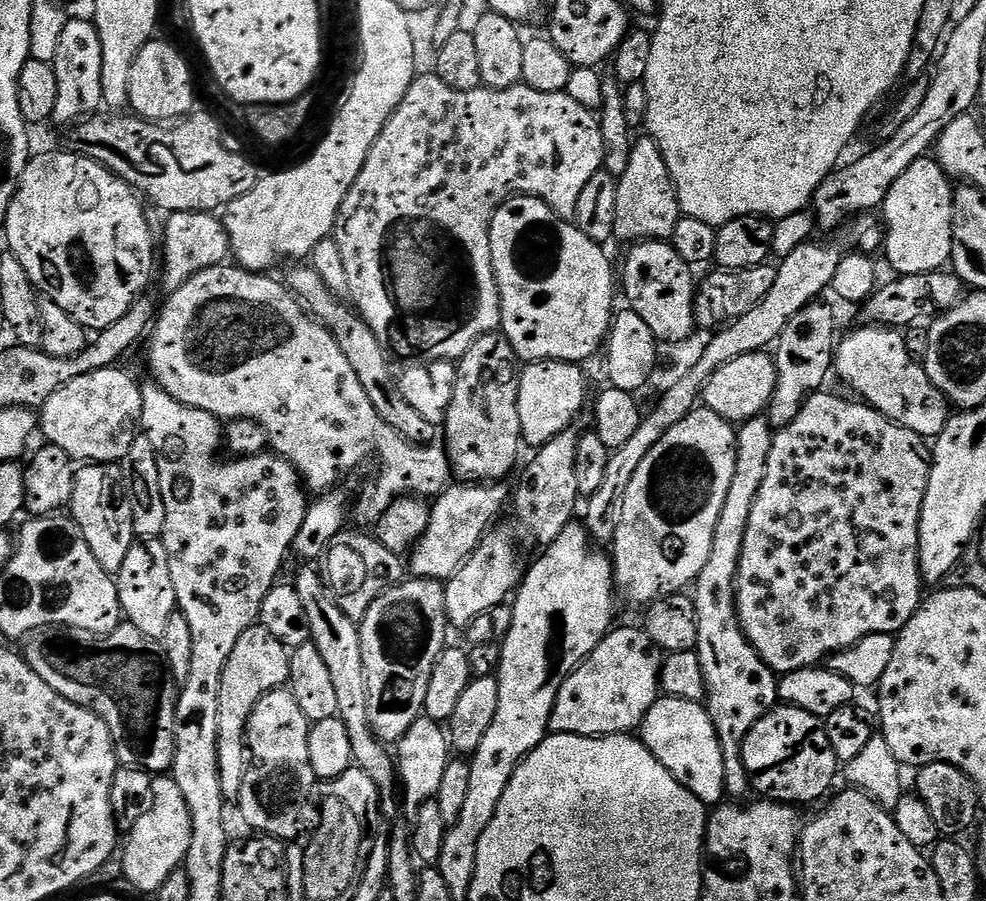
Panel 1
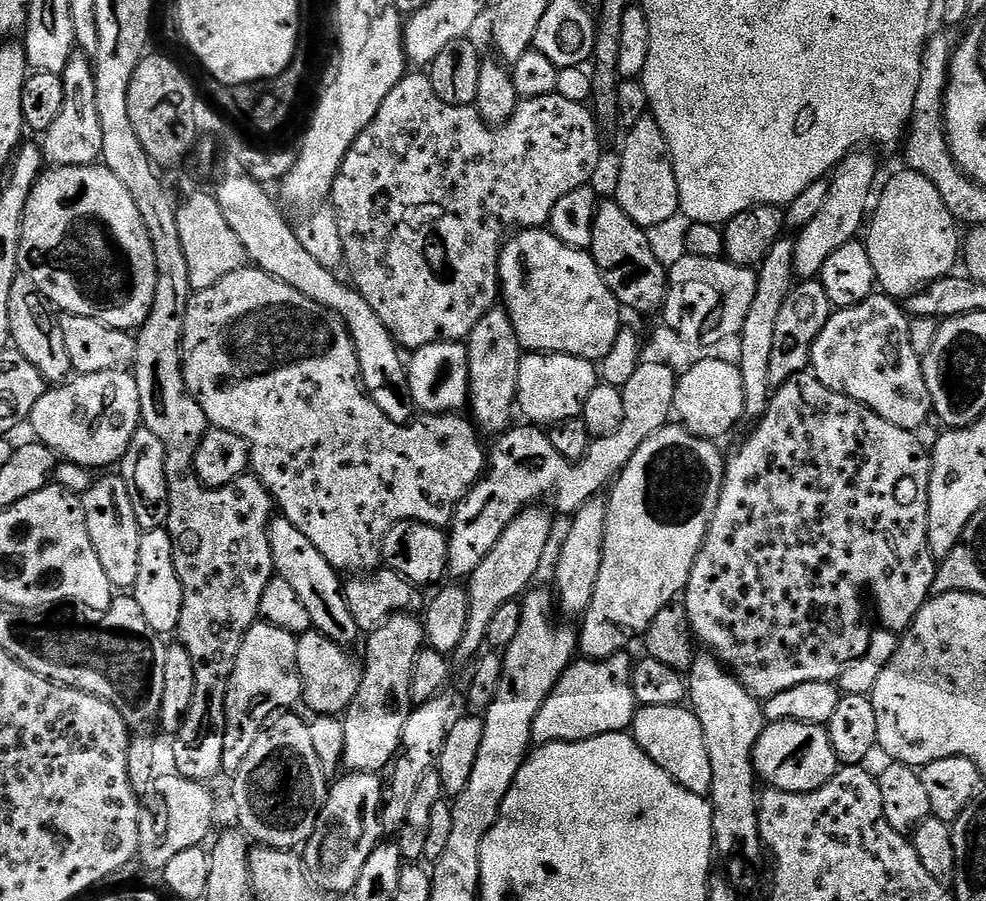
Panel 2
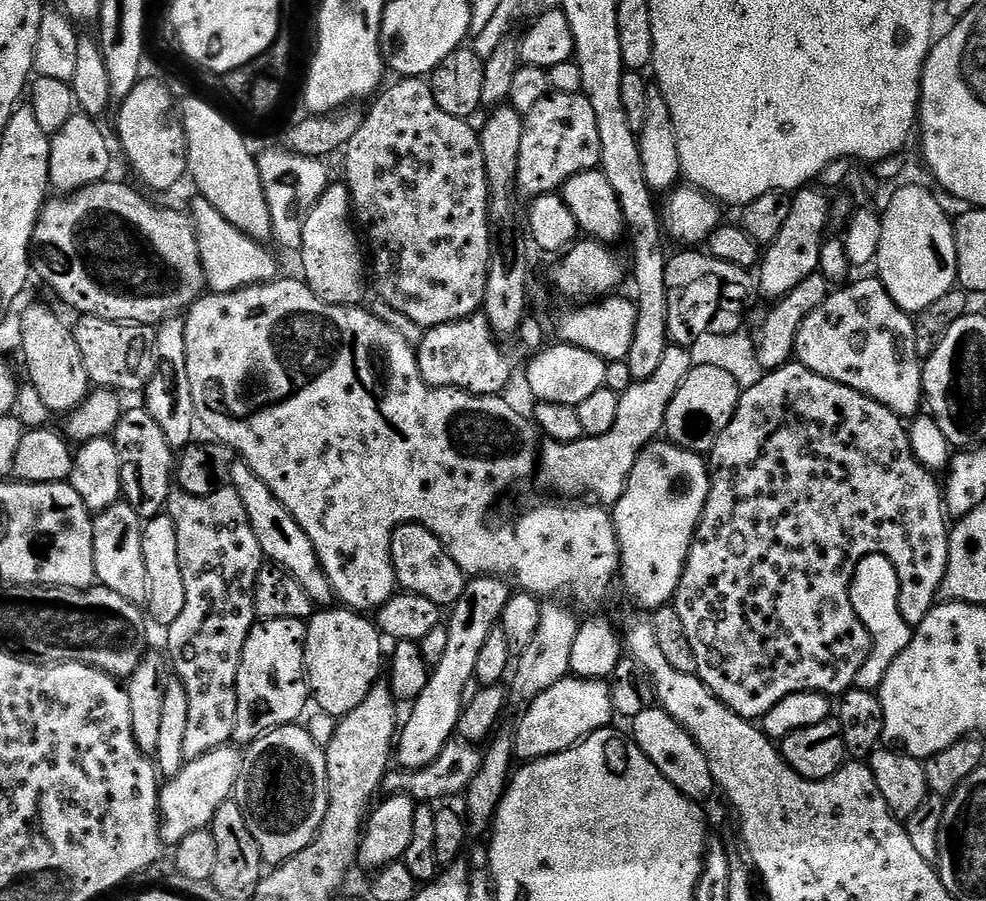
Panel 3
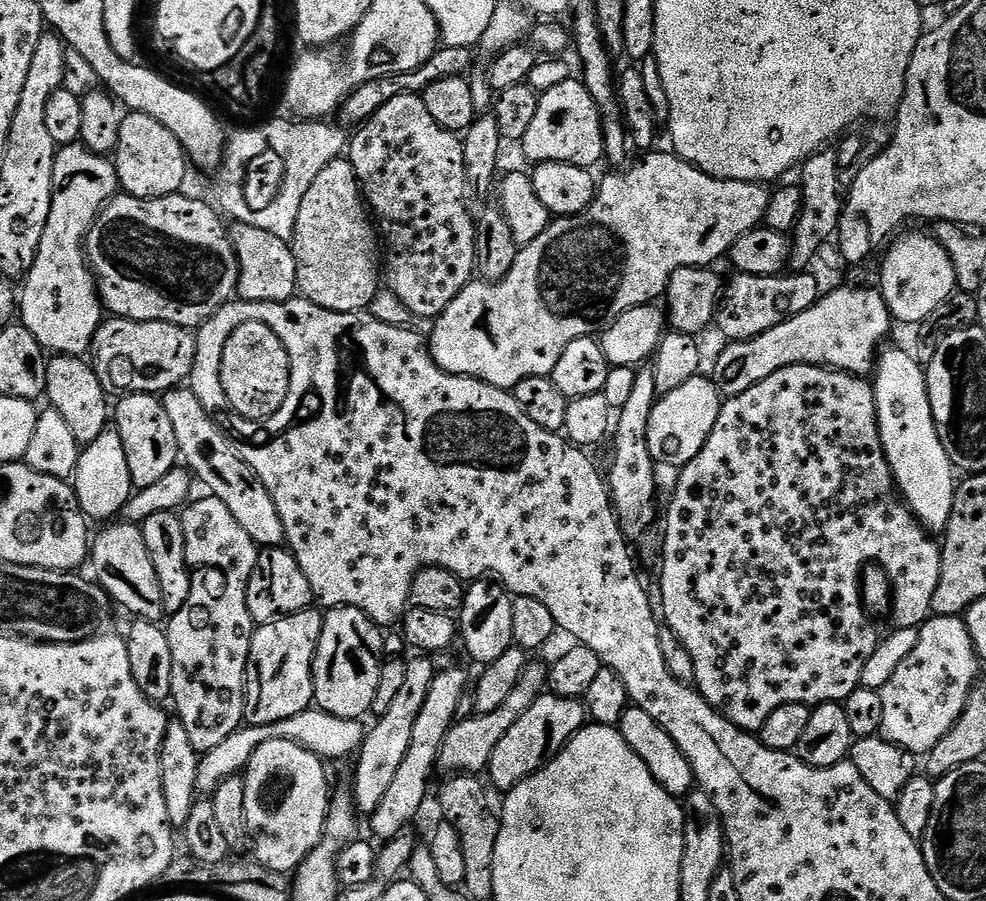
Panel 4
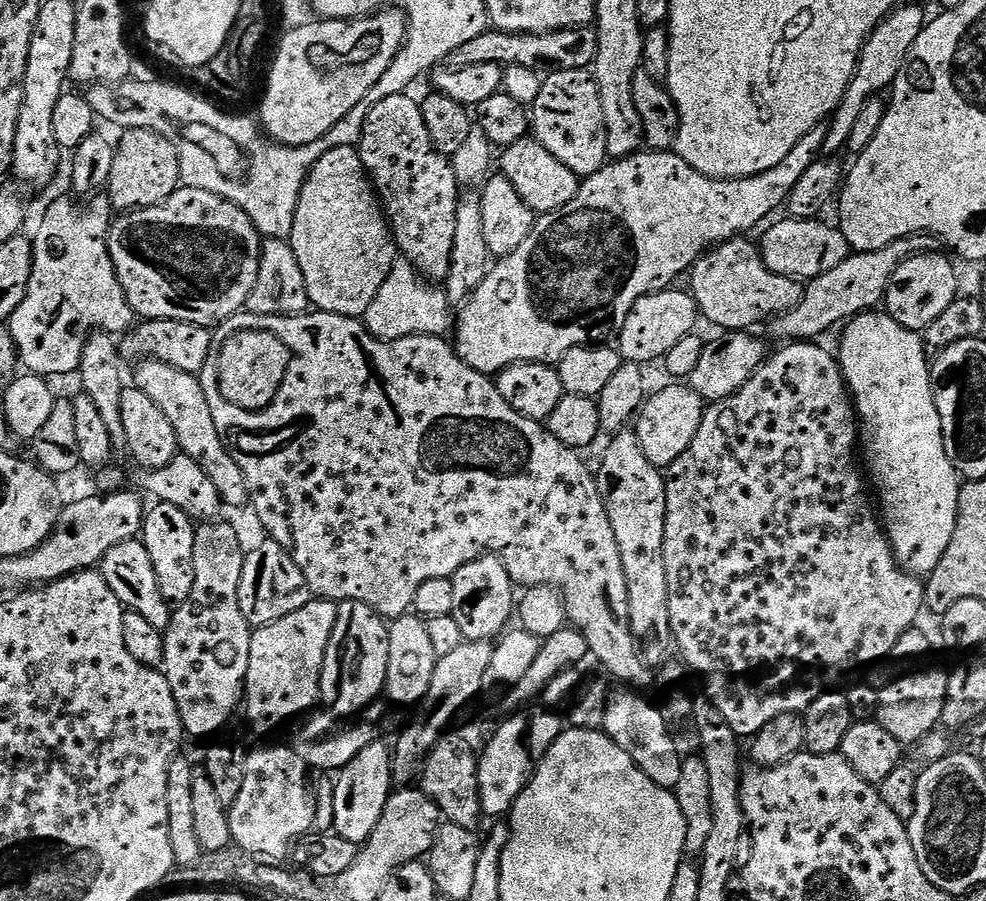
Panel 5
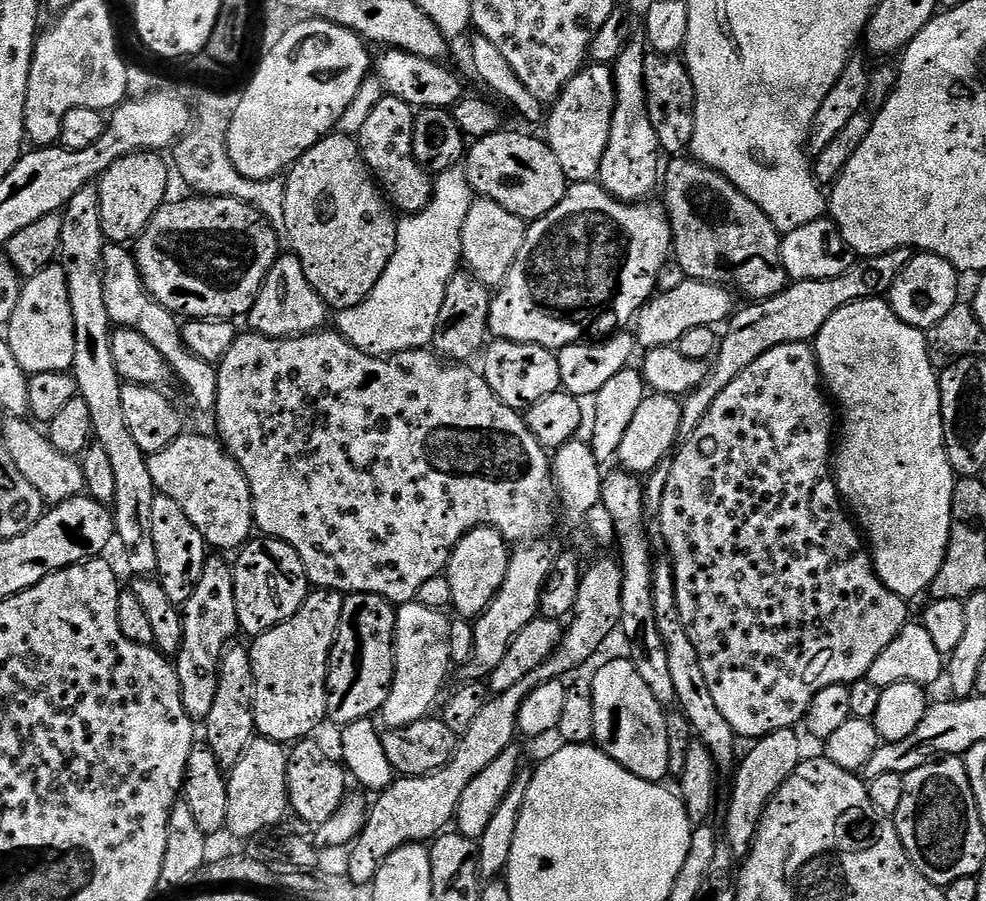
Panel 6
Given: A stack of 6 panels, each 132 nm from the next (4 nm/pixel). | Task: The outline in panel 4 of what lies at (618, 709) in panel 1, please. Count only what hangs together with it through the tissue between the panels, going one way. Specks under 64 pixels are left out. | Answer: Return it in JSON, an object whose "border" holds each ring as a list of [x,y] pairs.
{"border":[[[545,694],[540,696],[510,730],[506,730],[502,742],[494,746],[494,754],[490,754],[490,762],[486,769],[487,779],[492,779],[493,789],[501,788],[506,794],[518,782],[534,775],[539,768],[544,768],[555,758],[570,741],[575,732],[579,732],[586,724],[586,708],[579,699],[566,696]]]}

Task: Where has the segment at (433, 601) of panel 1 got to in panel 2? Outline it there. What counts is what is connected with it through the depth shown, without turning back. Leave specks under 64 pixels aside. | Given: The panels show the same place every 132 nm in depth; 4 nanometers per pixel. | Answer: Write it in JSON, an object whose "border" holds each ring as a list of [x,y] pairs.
{"border":[[[397,614],[390,617],[378,630],[367,633],[368,645],[362,656],[362,671],[358,694],[350,702],[347,712],[343,713],[344,729],[346,730],[346,750],[344,751],[343,767],[349,773],[374,772],[383,773],[391,765],[396,756],[398,746],[402,742],[402,730],[406,727],[406,718],[414,707],[410,698],[410,678],[414,674],[414,662],[420,649],[425,647],[423,623],[412,614]]]}

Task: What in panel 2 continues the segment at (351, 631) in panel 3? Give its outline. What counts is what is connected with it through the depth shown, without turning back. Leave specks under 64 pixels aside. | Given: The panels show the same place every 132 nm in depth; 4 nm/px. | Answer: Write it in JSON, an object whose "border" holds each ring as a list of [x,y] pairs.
{"border":[[[315,630],[303,632],[297,639],[298,670],[302,678],[302,700],[316,716],[339,717],[347,712],[350,702],[358,694],[361,665],[351,656],[345,645],[326,638]]]}

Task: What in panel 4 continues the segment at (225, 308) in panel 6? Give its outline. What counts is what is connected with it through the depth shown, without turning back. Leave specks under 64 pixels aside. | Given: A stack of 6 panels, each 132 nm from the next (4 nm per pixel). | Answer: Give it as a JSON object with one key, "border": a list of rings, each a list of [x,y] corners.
{"border":[[[117,194],[105,204],[98,214],[98,218],[92,224],[92,229],[88,232],[88,238],[84,242],[84,250],[88,257],[88,267],[92,270],[92,275],[96,278],[96,291],[100,293],[100,302],[105,309],[108,308],[113,317],[137,320],[138,322],[170,322],[183,328],[193,330],[199,329],[201,324],[205,324],[219,308],[224,307],[236,296],[236,287],[240,277],[240,263],[236,257],[236,251],[232,245],[232,234],[229,225],[224,225],[225,217],[221,215],[215,207],[211,208],[204,200],[195,200],[192,196],[177,194],[166,198],[154,198],[153,200],[143,200],[134,198],[127,194]]]}

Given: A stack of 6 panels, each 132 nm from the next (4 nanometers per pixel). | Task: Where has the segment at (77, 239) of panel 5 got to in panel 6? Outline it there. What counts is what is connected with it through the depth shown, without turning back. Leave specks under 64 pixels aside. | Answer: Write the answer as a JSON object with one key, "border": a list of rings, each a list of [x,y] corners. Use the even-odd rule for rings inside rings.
{"border":[[[108,244],[104,249],[104,297],[113,325],[142,334],[142,338],[146,338],[146,342],[150,342],[150,346],[154,346],[158,354],[166,358],[175,379],[180,379],[181,386],[188,391],[193,406],[200,412],[215,413],[218,402],[217,365],[198,358],[184,345],[182,324],[177,313],[159,304],[148,293],[140,277],[135,255],[123,244]],[[53,262],[38,274],[27,277],[13,316],[6,325],[6,339],[18,366],[29,374],[68,372],[74,362],[74,314],[70,310],[70,294],[66,274]]]}

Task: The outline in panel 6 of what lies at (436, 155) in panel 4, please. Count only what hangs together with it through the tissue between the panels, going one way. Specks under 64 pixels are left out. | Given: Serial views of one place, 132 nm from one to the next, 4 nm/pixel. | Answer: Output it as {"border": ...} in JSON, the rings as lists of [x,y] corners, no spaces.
{"border":[[[385,94],[374,106],[358,137],[360,153],[369,172],[378,181],[393,209],[401,213],[421,212],[432,200],[433,177],[414,158],[414,122],[416,112],[398,98]]]}

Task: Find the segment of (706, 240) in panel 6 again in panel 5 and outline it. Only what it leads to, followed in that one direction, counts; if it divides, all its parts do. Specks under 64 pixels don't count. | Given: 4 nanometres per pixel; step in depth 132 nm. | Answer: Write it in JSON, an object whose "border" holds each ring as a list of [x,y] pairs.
{"border":[[[748,238],[728,240],[709,248],[696,259],[690,269],[690,291],[696,299],[699,315],[724,332],[748,332],[798,306],[804,297],[805,285],[782,274],[774,274],[760,259],[760,249]]]}

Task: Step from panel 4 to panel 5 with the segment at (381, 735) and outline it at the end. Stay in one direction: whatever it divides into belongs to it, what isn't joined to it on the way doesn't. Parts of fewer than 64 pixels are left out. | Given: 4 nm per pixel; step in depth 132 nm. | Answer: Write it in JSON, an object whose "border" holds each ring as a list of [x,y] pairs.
{"border":[[[379,740],[366,746],[360,754],[343,767],[337,775],[332,796],[333,831],[346,841],[356,845],[364,843],[378,824],[378,819],[385,810],[386,802],[394,790],[394,777],[392,774],[391,747]]]}

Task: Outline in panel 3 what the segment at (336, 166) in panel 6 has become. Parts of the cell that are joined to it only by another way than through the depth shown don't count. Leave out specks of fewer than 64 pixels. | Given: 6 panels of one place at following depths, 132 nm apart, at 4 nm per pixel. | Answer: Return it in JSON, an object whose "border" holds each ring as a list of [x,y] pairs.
{"border":[[[343,182],[329,183],[321,192],[324,193],[313,202],[312,209],[303,213],[299,225],[301,228],[298,228],[298,259],[300,268],[304,271],[302,279],[318,299],[325,300],[328,304],[356,306],[363,301],[360,299],[364,296],[366,252],[354,223],[352,199],[347,184]]]}

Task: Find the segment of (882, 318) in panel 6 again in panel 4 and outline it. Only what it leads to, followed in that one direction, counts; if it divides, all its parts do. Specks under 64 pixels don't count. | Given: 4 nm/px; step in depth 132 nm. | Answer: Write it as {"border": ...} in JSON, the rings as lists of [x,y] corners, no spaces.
{"border":[[[885,347],[874,369],[878,430],[884,453],[900,495],[917,520],[933,534],[943,533],[950,522],[958,483],[934,422],[928,397],[928,377],[911,351]]]}

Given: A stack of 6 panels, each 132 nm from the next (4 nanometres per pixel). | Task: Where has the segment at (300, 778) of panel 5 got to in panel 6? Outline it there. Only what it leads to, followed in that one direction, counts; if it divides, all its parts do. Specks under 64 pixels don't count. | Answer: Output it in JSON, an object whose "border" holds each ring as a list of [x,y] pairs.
{"border":[[[257,738],[242,754],[238,766],[234,766],[227,773],[228,797],[230,798],[230,814],[228,815],[229,833],[247,838],[275,829],[276,824],[284,820],[284,815],[289,815],[288,798],[288,758],[289,753],[285,745],[276,744],[273,740]]]}

